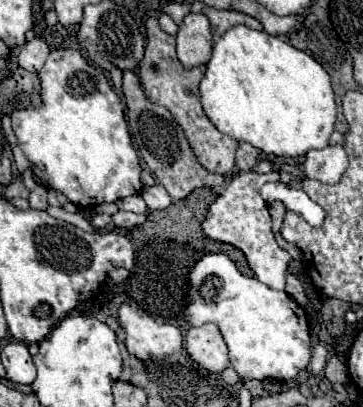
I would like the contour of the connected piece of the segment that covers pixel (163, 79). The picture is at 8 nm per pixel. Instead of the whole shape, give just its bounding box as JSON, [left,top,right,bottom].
[139,18,239,174]

